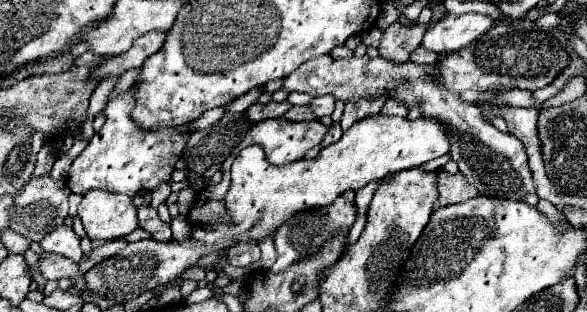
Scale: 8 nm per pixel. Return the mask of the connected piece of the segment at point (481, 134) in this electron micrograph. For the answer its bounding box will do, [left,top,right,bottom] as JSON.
[283,55,535,201]

